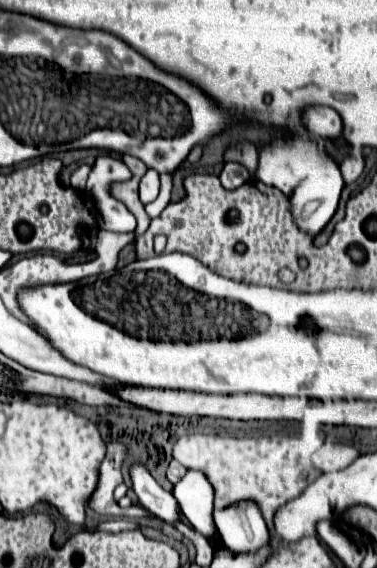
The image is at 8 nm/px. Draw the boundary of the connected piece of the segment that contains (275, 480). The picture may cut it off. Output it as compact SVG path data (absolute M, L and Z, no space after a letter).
M189 434L179 438L173 450L173 458L189 470L199 470L207 476L215 492L215 506L227 506L243 498L255 498L259 502L267 526L275 510L295 498L303 486L307 486L307 472L299 462L301 442L285 436L213 436L213 434Z

